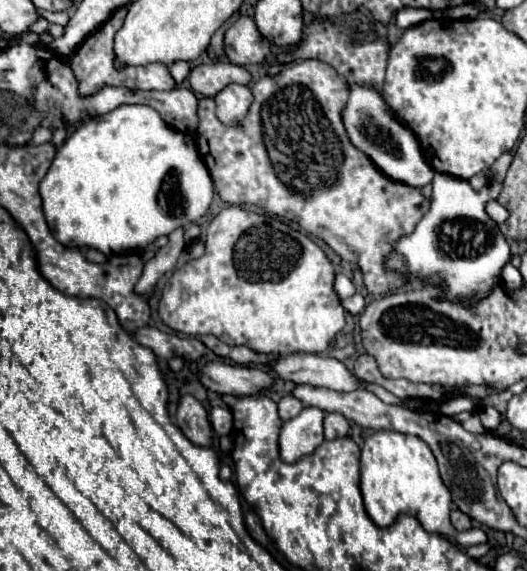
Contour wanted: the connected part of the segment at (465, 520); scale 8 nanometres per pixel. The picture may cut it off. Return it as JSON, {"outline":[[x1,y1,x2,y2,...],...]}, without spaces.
{"outline":[[453,509,453,511,451,511,451,523,453,523,459,531,471,529,471,519,469,519,467,515,463,515,459,509]]}

